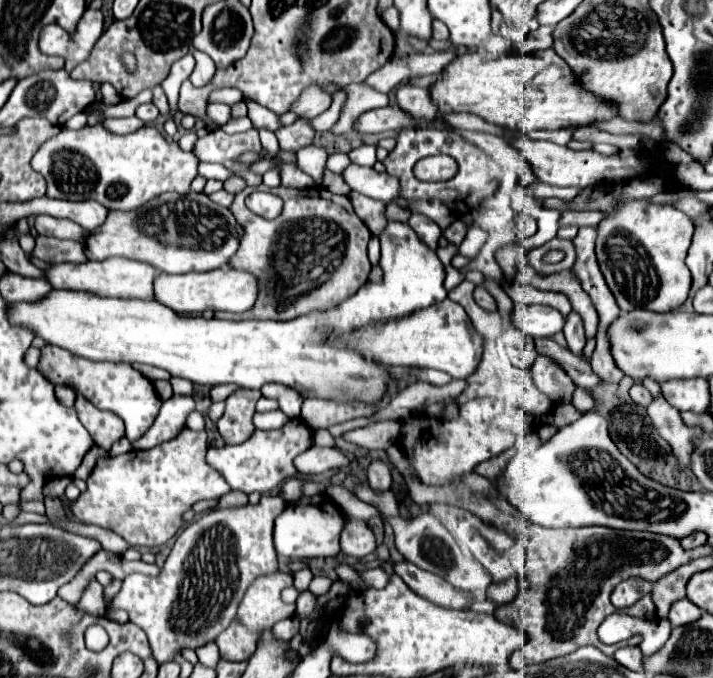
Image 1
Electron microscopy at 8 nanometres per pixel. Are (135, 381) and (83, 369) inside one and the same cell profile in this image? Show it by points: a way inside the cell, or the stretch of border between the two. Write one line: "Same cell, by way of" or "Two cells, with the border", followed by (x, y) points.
Same cell, by way of (135, 379)

